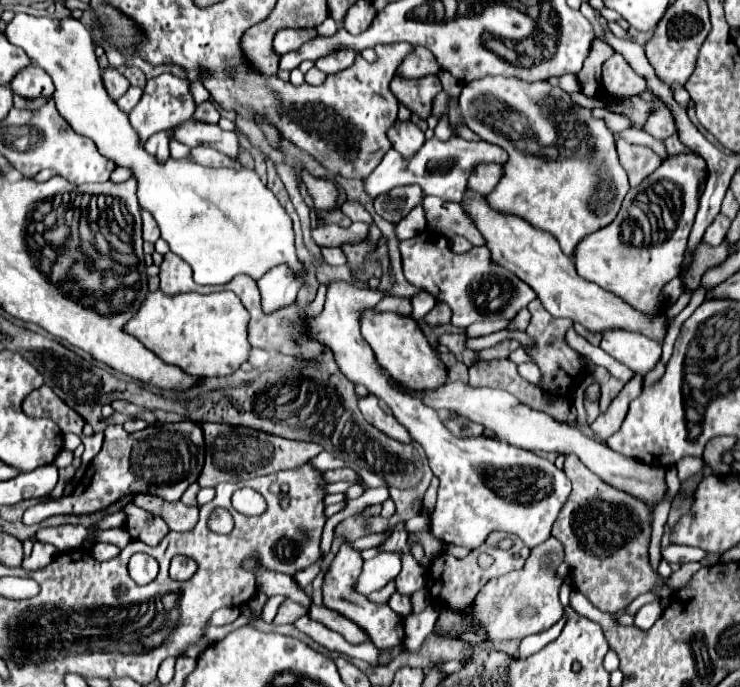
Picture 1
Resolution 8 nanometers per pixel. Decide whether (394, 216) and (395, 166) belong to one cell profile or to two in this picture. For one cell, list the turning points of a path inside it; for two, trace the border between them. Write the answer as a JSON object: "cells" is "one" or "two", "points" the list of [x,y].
{"cells":"two","points":[[374,199],[377,196],[380,196],[381,194],[393,190],[393,188],[408,185],[419,185],[420,189],[423,189],[424,195]]}

